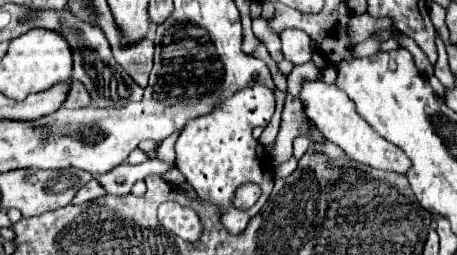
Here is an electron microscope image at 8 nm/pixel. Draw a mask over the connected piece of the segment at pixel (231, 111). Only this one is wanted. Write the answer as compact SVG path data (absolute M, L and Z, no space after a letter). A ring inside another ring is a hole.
M251 86L237 92L233 98L217 104L213 114L191 120L179 134L175 142L177 162L175 168L187 178L195 192L221 212L221 224L229 234L239 234L245 230L251 216L255 216L267 202L273 190L273 170L265 148L253 140L251 130L259 124L267 124L275 112L275 96L267 86ZM255 182L261 186L263 194L259 204L249 210L237 210L233 206L235 190L245 184Z

